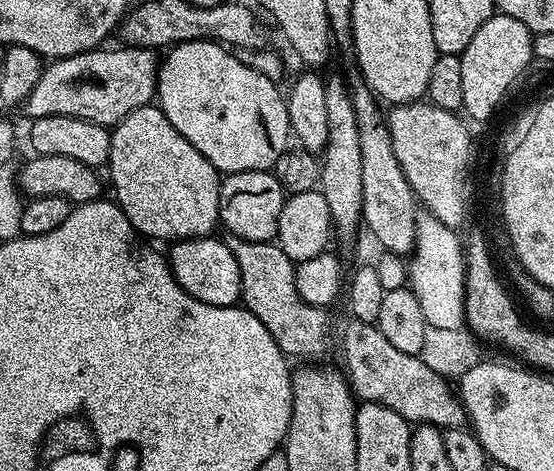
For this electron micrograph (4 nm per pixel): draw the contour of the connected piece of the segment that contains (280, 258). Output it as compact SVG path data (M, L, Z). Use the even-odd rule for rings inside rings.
M227 235L225 242L228 249L237 257L237 269L241 269L242 306L269 329L273 341L283 350L284 355L292 360L319 361L331 347L331 338L335 335L335 323L331 320L331 311L326 307L309 305L297 293L295 264L279 248L278 242L258 243L245 241L236 235Z

